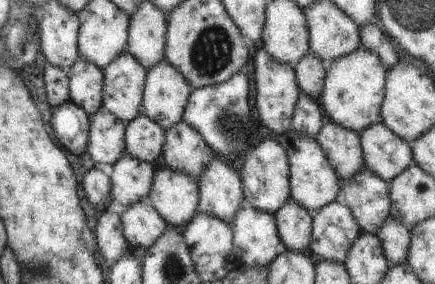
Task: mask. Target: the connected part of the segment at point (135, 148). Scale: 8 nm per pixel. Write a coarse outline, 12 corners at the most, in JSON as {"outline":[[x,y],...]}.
{"outline":[[142,112],[124,124],[124,154],[159,164],[165,130]]}

